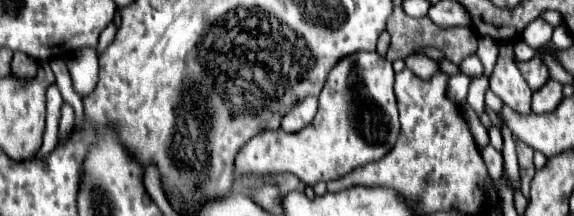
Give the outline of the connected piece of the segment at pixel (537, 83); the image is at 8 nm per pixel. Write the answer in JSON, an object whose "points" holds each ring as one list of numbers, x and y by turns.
{"points":[[534,56,534,58,528,60,528,62,518,62,518,68,520,68,524,80,528,82,528,86,530,86,532,90,540,90,540,88,546,84,546,80,550,78,546,64,544,64,538,56]]}

